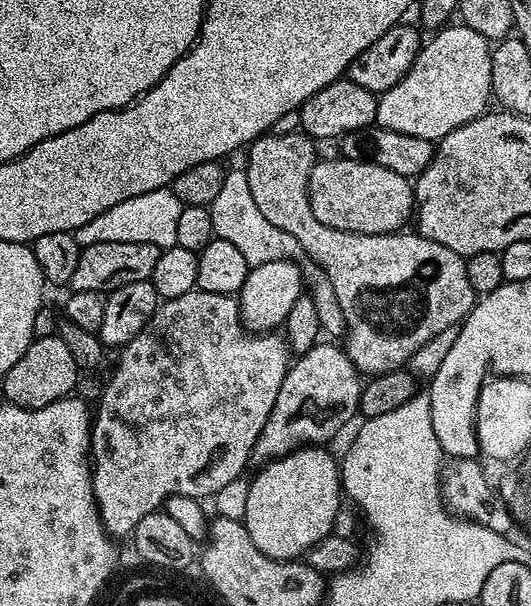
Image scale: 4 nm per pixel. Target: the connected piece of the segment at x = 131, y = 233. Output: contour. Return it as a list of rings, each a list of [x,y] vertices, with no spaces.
[[[161,187],[152,193],[140,193],[136,197],[128,197],[128,201],[112,205],[112,209],[104,209],[100,217],[92,217],[88,225],[80,225],[72,234],[79,248],[100,245],[100,241],[140,241],[156,245],[160,249],[176,247],[178,246],[176,228],[179,226],[183,206],[173,189]]]

